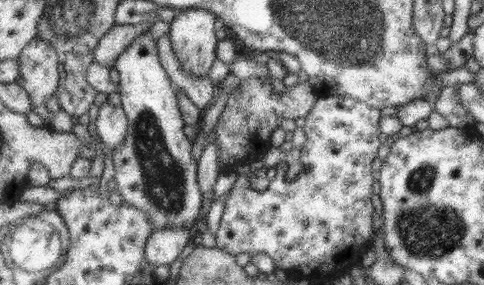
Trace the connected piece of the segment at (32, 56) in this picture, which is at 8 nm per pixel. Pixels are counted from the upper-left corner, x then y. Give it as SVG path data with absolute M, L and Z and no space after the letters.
M39 38L33 39L19 56L21 62L21 76L17 83L21 83L33 101L37 115L43 118L45 124L49 118L47 100L57 93L60 75L58 72L58 58L55 46Z

